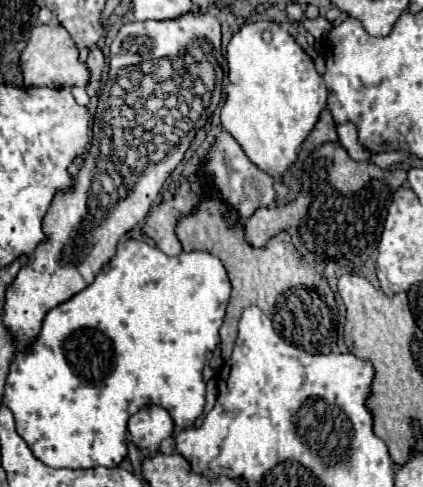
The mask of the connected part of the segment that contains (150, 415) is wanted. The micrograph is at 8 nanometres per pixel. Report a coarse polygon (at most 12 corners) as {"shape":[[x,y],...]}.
{"shape":[[160,405],[128,421],[130,441],[148,453],[174,431]]}

